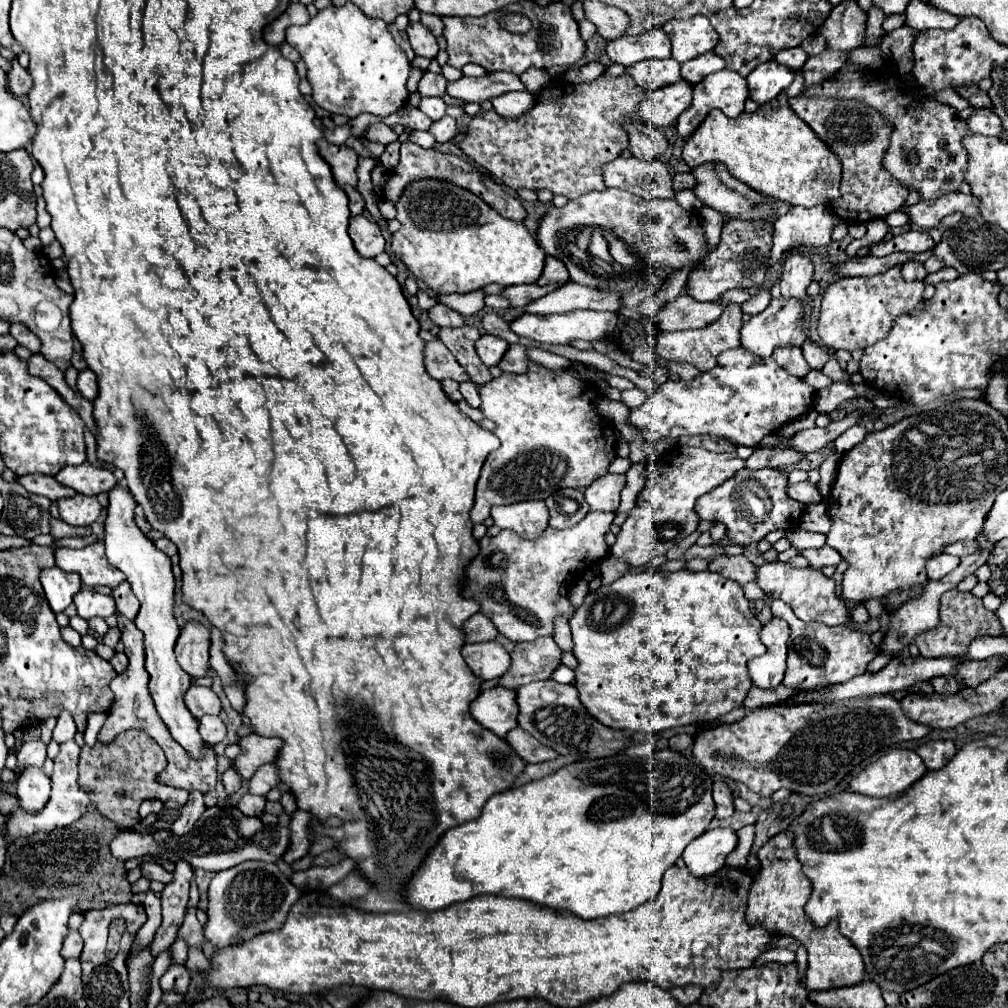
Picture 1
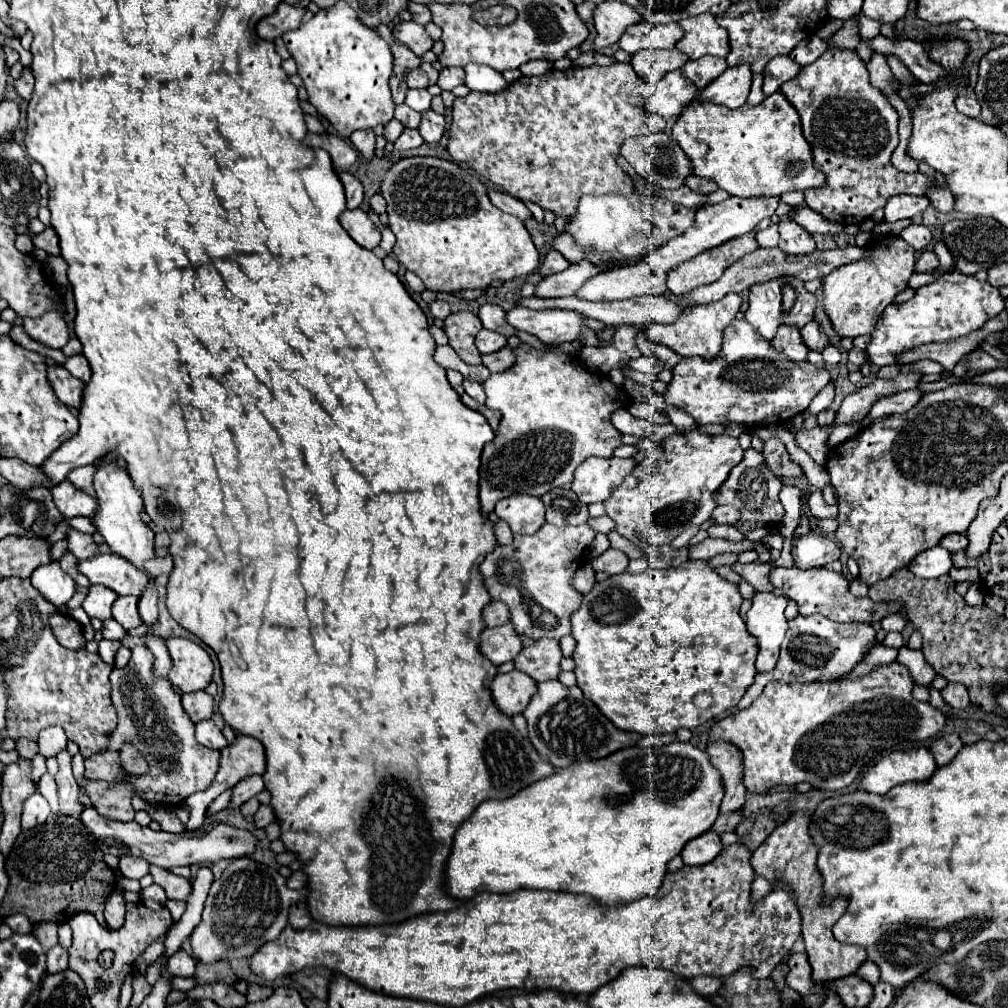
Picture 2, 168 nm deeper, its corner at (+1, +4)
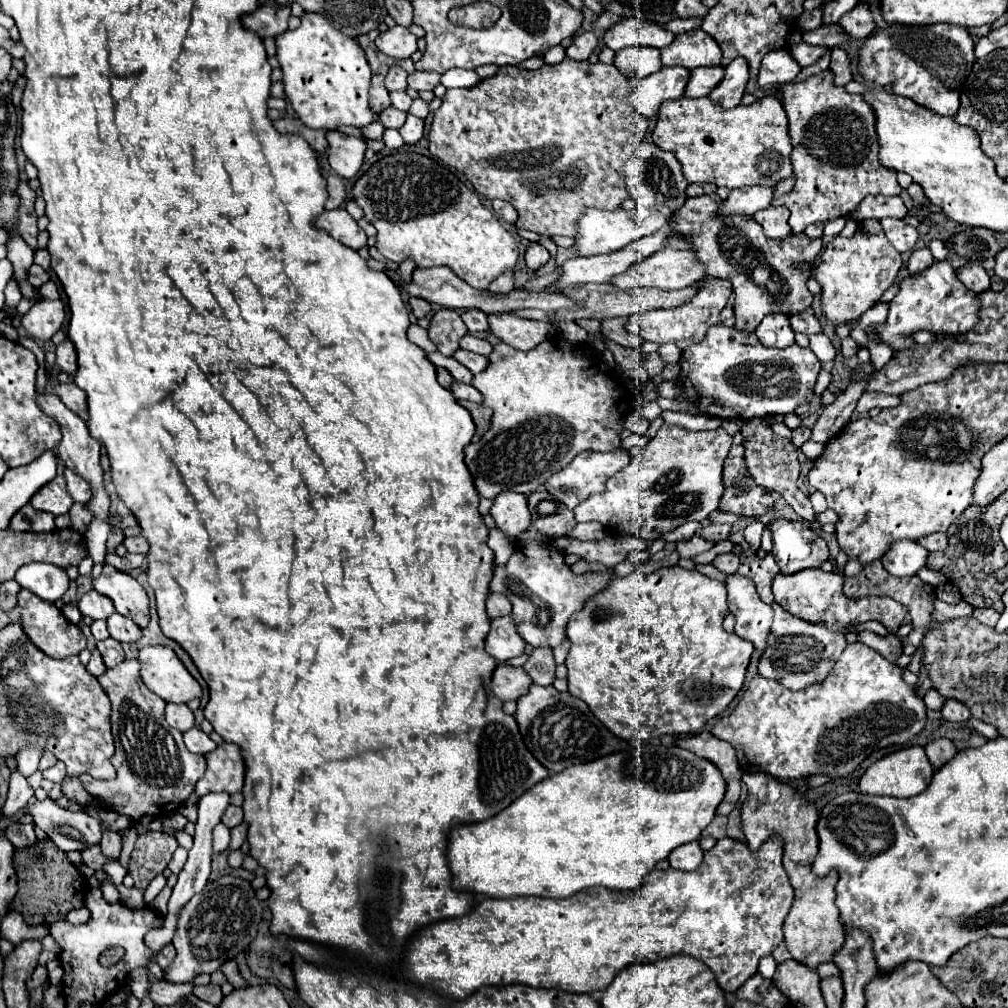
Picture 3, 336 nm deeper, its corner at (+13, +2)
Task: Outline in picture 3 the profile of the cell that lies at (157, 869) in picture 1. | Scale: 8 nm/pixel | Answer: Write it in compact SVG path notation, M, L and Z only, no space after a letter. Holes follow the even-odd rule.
M89 846L89 848L81 850L81 858L83 858L83 864L87 864L87 866L93 868L93 870L101 870L103 864L111 862L111 860L107 860L107 858L101 854L99 846Z

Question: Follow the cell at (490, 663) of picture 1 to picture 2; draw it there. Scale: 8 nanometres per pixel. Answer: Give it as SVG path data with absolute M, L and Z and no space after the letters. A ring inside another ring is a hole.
M509 622L499 628L485 628L479 636L479 652L495 666L513 660L521 648L521 638Z

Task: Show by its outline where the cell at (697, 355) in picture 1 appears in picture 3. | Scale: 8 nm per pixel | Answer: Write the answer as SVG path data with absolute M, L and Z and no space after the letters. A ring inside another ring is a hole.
M705 278L705 280L699 280L697 286L699 286L699 294L695 294L695 298L691 298L691 302L685 302L683 306L677 306L677 308L649 310L649 312L635 314L627 322L627 330L633 332L635 336L639 336L641 340L649 340L649 342L657 342L657 344L673 342L681 350L689 348L691 344L701 342L705 338L707 328L711 328L719 322L719 312L725 308L733 290L731 290L731 282L721 280L721 278Z

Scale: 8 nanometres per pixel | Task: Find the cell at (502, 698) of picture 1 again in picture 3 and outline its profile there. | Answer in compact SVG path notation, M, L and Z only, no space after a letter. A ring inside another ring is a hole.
M499 664L491 680L491 690L503 702L519 700L523 694L529 692L531 682L533 682L531 676L523 668Z

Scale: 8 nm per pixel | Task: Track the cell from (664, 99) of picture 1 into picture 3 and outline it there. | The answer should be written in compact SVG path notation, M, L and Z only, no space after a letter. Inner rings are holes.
M663 66L659 72L643 78L639 86L629 94L629 104L641 116L651 118L659 112L661 102L677 100L685 94L691 72L681 66Z

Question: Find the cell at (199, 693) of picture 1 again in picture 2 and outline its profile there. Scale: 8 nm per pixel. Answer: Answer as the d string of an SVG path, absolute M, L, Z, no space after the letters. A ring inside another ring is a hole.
M205 690L183 694L181 700L183 700L185 712L189 714L189 718L191 718L193 722L207 720L207 718L213 716L213 702L215 702L215 700L213 700L213 696L209 696Z

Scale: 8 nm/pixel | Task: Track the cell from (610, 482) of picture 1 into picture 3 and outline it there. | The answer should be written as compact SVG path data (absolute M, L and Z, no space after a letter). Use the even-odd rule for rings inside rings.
M617 448L613 452L583 452L569 466L565 466L557 474L553 474L543 486L555 500L559 500L569 510L573 510L575 506L579 506L579 502L587 500L591 494L603 492L605 482L613 474L617 474L621 468L625 468L627 462L629 462L629 450L623 450L623 448Z

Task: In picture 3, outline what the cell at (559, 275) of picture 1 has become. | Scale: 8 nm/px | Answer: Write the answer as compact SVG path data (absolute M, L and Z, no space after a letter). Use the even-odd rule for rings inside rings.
M537 242L529 244L529 248L525 252L525 264L527 264L527 268L537 270L543 264L547 264L547 260L549 260L549 252L541 244L537 244Z

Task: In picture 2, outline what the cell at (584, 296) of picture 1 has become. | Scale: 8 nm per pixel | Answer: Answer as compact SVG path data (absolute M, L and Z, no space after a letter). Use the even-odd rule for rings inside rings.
M729 196L727 200L723 200L719 204L699 208L697 216L695 216L695 224L683 236L669 240L665 246L651 252L643 262L639 262L635 266L613 268L613 270L605 270L601 274L593 276L575 292L575 296L583 298L583 300L593 300L593 302L613 302L613 300L627 300L627 298L637 298L637 296L663 294L663 292L667 292L667 272L671 268L691 260L693 256L701 254L709 248L723 244L731 238L751 232L763 218L771 218L775 214L777 206L779 206L779 198L775 198L775 196L757 196L757 198Z

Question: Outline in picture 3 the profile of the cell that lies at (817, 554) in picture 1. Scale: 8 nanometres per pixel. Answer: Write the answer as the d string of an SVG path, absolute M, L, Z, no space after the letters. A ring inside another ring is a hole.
M775 518L767 524L773 534L773 550L781 574L795 574L805 568L817 568L829 560L827 542L805 522Z

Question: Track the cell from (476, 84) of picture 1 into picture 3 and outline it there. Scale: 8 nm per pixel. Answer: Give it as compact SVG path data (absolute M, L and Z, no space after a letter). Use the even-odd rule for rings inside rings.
M411 72L407 78L407 86L421 92L421 90L433 90L439 84L439 74L437 72Z

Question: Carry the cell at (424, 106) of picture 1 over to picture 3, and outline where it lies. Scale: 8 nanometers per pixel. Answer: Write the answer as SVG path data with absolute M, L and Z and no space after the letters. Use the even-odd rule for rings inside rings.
M391 92L391 106L399 110L409 110L411 98L407 92Z

